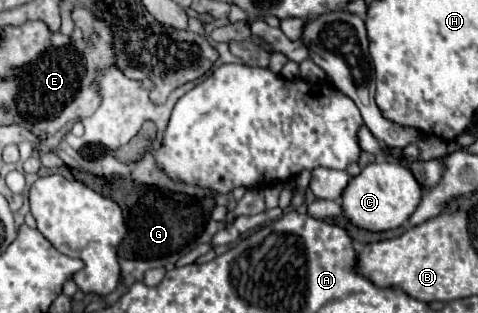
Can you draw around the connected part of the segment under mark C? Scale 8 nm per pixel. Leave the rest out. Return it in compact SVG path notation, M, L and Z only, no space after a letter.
M382 160L368 164L366 168L362 168L358 176L350 180L350 184L342 194L342 208L352 224L364 230L382 232L400 228L418 208L420 200L422 200L422 186L414 178L412 170L400 162Z

